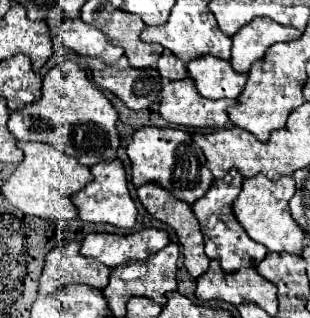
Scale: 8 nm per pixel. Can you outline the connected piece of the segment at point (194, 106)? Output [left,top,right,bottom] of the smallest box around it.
[160,77,236,129]

